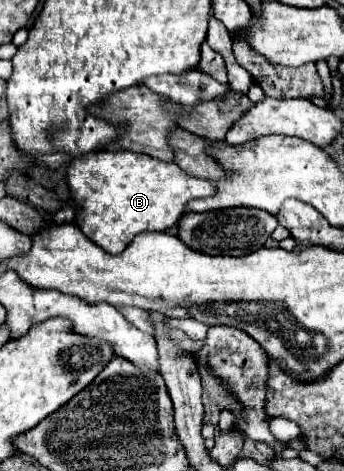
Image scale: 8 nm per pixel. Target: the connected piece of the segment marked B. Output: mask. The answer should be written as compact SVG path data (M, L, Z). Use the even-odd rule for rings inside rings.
M131 150L87 154L87 158L81 160L75 158L67 168L67 182L73 198L81 206L75 224L89 240L111 254L123 252L141 232L169 230L175 226L189 200L217 194L211 180L189 176L175 162L163 162Z

